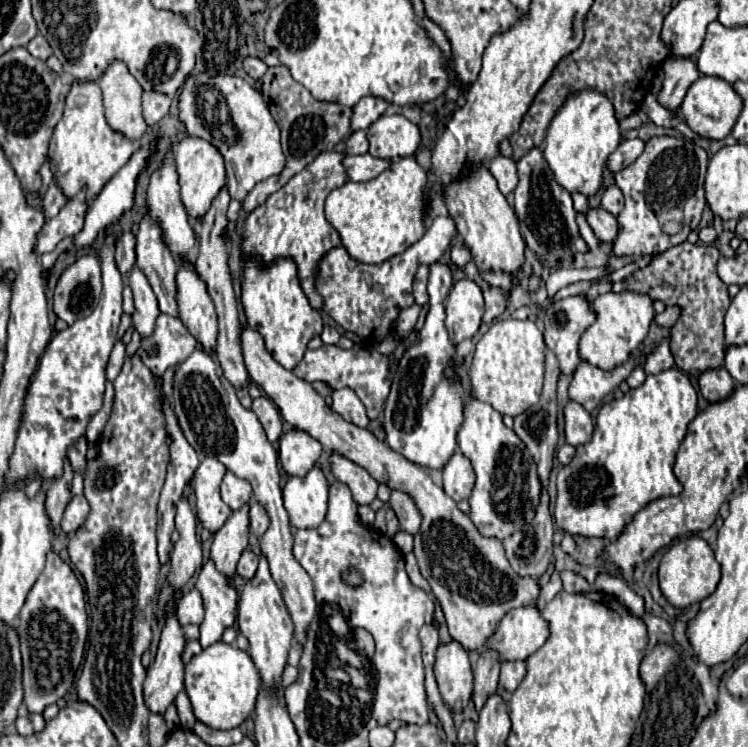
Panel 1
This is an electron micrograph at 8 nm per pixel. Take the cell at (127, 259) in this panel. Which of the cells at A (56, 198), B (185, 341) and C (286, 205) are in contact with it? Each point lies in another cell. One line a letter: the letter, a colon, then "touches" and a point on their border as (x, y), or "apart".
A: apart
B: apart
C: apart

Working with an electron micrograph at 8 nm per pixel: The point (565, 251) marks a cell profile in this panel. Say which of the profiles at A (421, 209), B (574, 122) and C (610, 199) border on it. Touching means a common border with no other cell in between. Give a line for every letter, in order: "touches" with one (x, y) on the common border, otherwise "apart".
A: apart
B: touches (552, 172)
C: apart

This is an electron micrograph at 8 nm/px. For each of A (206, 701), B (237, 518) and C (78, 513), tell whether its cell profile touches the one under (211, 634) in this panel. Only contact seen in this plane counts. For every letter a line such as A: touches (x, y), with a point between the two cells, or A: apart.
A: touches (211, 644)
B: touches (221, 573)
C: apart

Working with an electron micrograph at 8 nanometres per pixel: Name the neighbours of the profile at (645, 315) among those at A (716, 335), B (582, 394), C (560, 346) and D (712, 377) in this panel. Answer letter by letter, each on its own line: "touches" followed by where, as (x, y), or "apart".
A: touches (635, 291)
B: touches (612, 367)
C: touches (586, 329)
D: apart

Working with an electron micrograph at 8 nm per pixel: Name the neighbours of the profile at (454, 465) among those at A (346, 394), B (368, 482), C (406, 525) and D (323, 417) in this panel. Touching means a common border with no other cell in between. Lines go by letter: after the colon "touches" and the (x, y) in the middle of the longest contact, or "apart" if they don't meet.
A: apart
B: apart
C: apart
D: touches (447, 494)

